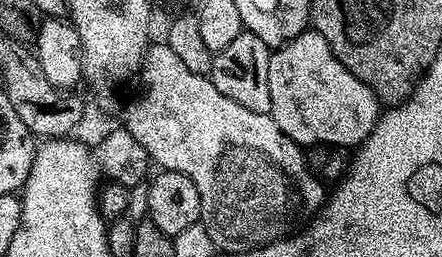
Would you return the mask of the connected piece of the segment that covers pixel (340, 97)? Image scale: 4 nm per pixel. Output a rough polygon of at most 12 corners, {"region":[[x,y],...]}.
{"region":[[307,28],[269,55],[275,124],[356,148],[377,98]]}

